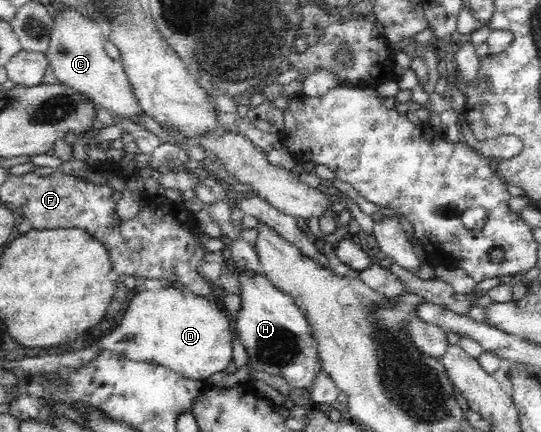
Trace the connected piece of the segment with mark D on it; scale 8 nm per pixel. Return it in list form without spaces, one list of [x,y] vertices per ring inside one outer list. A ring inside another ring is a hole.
[[[172,285],[156,291],[140,286],[134,288],[134,297],[118,327],[92,347],[108,348],[126,359],[154,362],[187,378],[205,381],[224,371],[233,359],[233,334],[226,311],[204,296]]]

